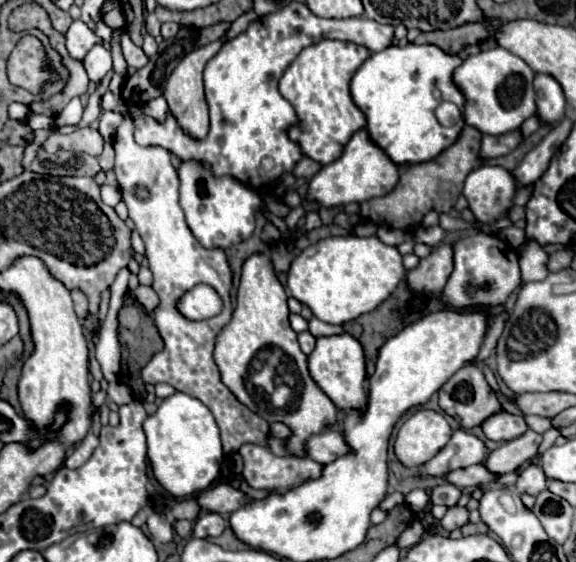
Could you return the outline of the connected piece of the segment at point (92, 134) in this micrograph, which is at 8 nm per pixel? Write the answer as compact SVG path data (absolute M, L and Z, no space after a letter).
M78 128L72 134L60 134L54 132L52 136L48 136L48 140L44 142L44 150L46 152L58 152L58 150L80 150L80 152L88 152L90 156L100 156L102 154L102 146L104 140L98 134L98 130L94 128Z

